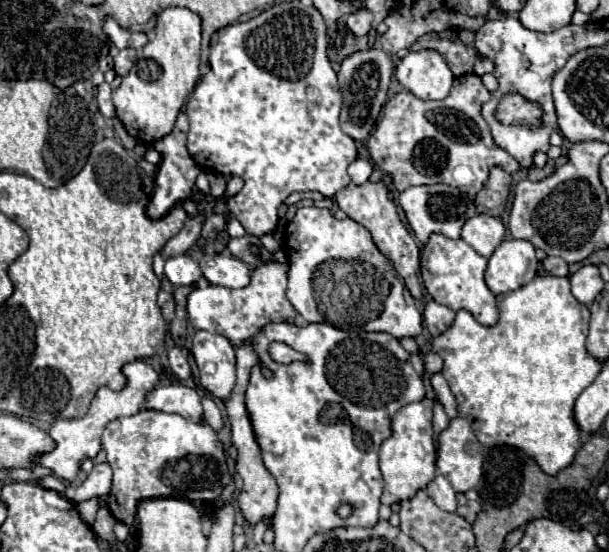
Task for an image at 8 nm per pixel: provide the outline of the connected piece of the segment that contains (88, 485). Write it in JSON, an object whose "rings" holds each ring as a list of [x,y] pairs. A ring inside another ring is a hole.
{"rings":[[[99,463],[93,467],[93,471],[89,473],[89,477],[83,485],[67,487],[63,495],[73,503],[81,503],[81,501],[87,501],[91,497],[103,497],[109,491],[111,491],[111,465]]]}

